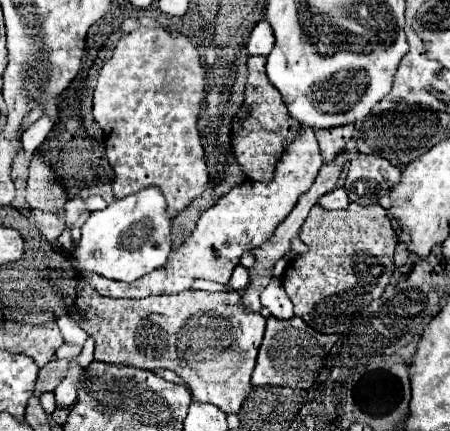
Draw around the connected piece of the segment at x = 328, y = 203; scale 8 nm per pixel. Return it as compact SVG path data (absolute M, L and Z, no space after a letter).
M337 187L337 189L329 191L329 193L325 193L323 197L319 197L317 205L323 207L325 211L331 211L331 209L347 209L349 197L347 197L347 193L345 193L343 187Z

